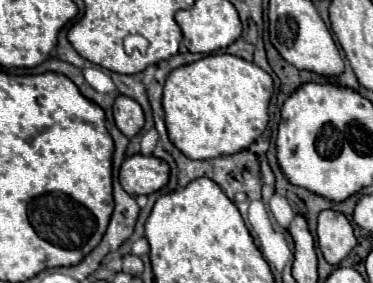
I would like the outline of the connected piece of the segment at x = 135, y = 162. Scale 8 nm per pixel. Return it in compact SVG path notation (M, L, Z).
M130 156L120 166L120 184L130 196L152 194L168 184L170 168L164 160L156 156Z

